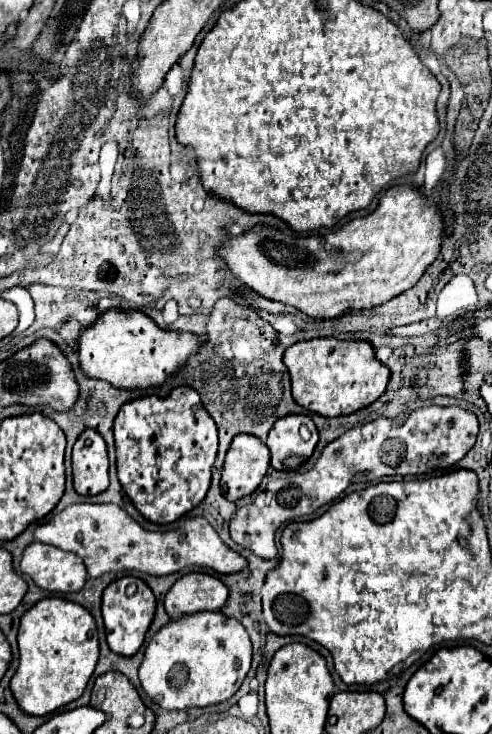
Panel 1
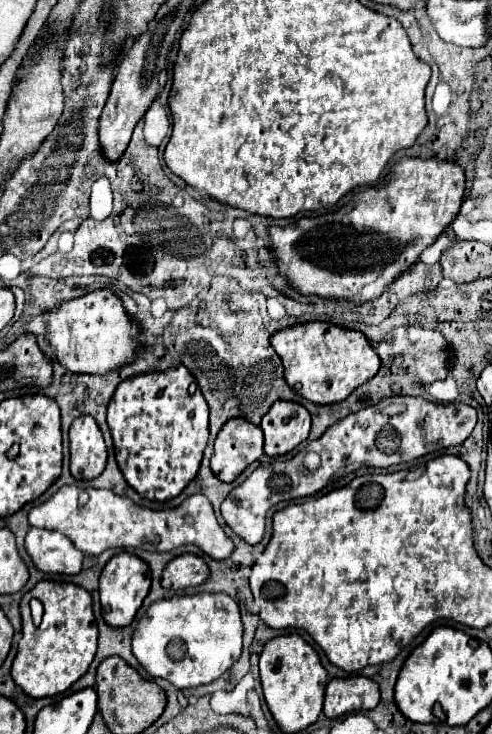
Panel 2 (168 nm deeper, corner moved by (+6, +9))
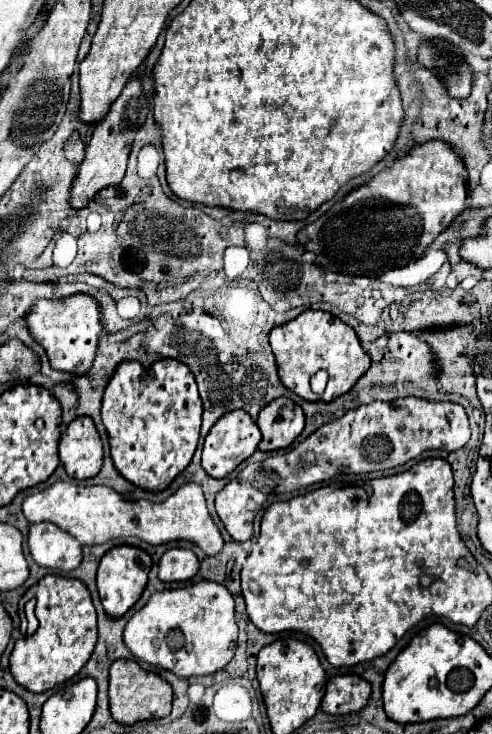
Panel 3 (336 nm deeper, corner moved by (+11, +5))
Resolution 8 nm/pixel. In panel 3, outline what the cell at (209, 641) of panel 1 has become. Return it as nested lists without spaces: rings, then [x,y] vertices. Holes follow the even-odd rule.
[[[198,581],[178,589],[156,591],[148,599],[148,603],[132,615],[132,619],[124,627],[124,643],[134,657],[170,669],[178,677],[186,679],[198,675],[210,675],[226,667],[234,657],[236,639],[238,639],[238,625],[234,617],[234,599],[224,585],[218,585],[214,581]]]

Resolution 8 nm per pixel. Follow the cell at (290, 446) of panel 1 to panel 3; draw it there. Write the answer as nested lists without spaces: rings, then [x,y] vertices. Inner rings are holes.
[[[278,397],[272,403],[268,403],[256,419],[262,441],[262,451],[274,451],[288,447],[304,429],[304,411],[300,405],[296,405],[288,397]]]

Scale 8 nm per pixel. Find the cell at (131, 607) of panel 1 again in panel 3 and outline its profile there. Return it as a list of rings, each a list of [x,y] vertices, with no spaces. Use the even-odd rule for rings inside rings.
[[[116,545],[100,559],[98,591],[100,591],[104,611],[110,617],[122,617],[140,599],[140,595],[146,587],[146,581],[148,581],[150,567],[152,567],[150,555],[138,547],[132,547],[132,545]]]

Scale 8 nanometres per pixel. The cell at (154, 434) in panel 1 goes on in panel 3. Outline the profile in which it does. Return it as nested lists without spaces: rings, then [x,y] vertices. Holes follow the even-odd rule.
[[[160,359],[152,365],[152,373],[146,371],[138,361],[122,361],[116,367],[106,393],[102,397],[102,421],[110,437],[112,459],[122,477],[146,491],[164,491],[174,477],[190,463],[198,437],[200,437],[202,401],[198,397],[196,381],[188,365],[176,359]]]

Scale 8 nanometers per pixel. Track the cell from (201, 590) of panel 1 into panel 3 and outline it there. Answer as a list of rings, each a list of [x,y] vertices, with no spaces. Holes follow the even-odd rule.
[[[172,547],[158,561],[158,577],[162,581],[188,581],[198,571],[198,557],[190,549]]]

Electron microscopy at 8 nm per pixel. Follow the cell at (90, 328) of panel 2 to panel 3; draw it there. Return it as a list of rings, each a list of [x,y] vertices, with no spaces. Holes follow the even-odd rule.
[[[72,295],[64,299],[38,299],[28,315],[28,329],[36,343],[40,343],[50,359],[52,369],[68,371],[68,373],[88,373],[94,363],[98,339],[102,333],[100,307],[98,301],[90,295]]]

